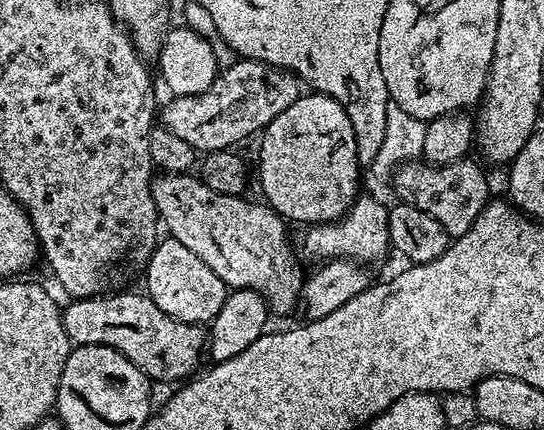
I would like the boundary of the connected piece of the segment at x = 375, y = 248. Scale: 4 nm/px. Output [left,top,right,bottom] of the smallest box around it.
[300,193,391,265]

